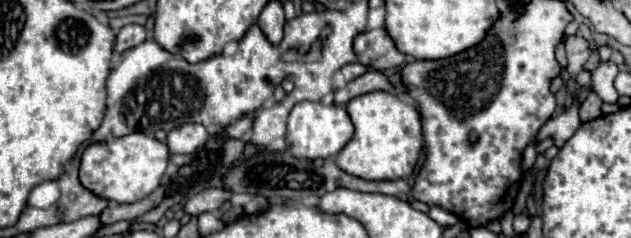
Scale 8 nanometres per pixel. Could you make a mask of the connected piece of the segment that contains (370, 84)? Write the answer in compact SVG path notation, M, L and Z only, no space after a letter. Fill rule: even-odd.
M368 70L366 74L350 80L344 88L336 90L334 92L334 104L338 106L346 106L348 100L360 96L360 94L366 94L366 92L374 92L374 90L392 90L390 82L386 80L386 76L382 72L376 72L376 70Z

